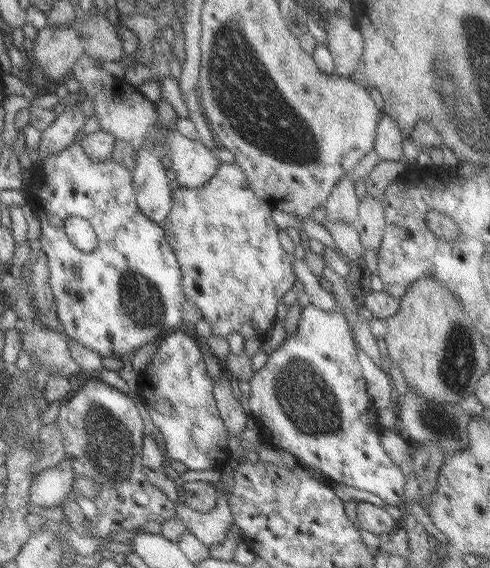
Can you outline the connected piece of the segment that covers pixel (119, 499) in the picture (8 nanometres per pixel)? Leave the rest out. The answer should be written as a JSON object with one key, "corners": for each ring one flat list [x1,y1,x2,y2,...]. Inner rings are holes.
{"corners":[[95,379,85,381,79,391,69,394,58,407,58,415,54,422,59,427,62,438,63,459,71,465,74,477,87,477,97,487,93,495,96,517,89,522,83,522,80,529,83,535,106,538,118,531,137,529,147,522,161,523,175,515,175,503,150,485,144,475,144,467,141,464,142,420,138,415,136,405,130,397]]}

